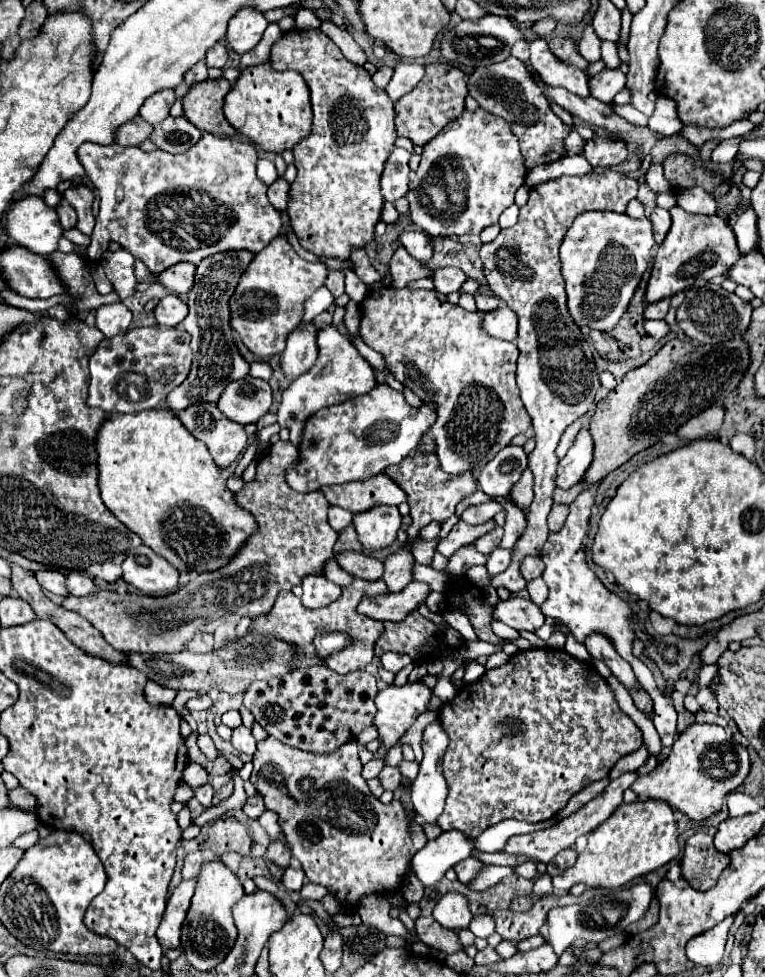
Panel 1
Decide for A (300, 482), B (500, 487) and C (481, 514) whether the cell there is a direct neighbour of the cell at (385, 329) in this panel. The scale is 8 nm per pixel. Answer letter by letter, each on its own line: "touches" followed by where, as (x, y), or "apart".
A: touches (434, 413)
B: touches (492, 457)
C: apart

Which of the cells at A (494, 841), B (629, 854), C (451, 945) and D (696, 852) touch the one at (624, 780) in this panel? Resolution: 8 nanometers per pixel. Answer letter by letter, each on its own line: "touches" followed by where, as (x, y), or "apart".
A: touches (529, 833)
B: touches (605, 819)
C: apart
D: apart

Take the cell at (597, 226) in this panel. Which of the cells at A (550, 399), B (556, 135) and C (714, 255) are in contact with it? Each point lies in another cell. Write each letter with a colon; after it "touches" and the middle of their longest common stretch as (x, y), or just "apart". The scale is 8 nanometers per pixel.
A: touches (560, 259)
B: apart
C: touches (653, 253)

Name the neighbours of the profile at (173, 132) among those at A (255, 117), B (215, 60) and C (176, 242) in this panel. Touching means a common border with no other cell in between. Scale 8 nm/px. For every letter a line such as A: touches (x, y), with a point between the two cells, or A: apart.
A: apart
B: apart
C: touches (182, 152)

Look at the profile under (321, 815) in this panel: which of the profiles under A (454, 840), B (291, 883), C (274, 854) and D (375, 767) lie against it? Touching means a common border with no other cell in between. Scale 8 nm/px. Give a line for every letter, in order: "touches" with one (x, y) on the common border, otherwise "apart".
A: touches (418, 850)
B: touches (302, 870)
C: touches (289, 850)
D: touches (361, 774)

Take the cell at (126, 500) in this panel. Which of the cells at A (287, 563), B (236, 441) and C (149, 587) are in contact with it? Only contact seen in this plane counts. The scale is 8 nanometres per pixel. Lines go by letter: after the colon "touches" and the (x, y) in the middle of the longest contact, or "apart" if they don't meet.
A: touches (243, 541)
B: touches (199, 440)
C: touches (162, 556)

